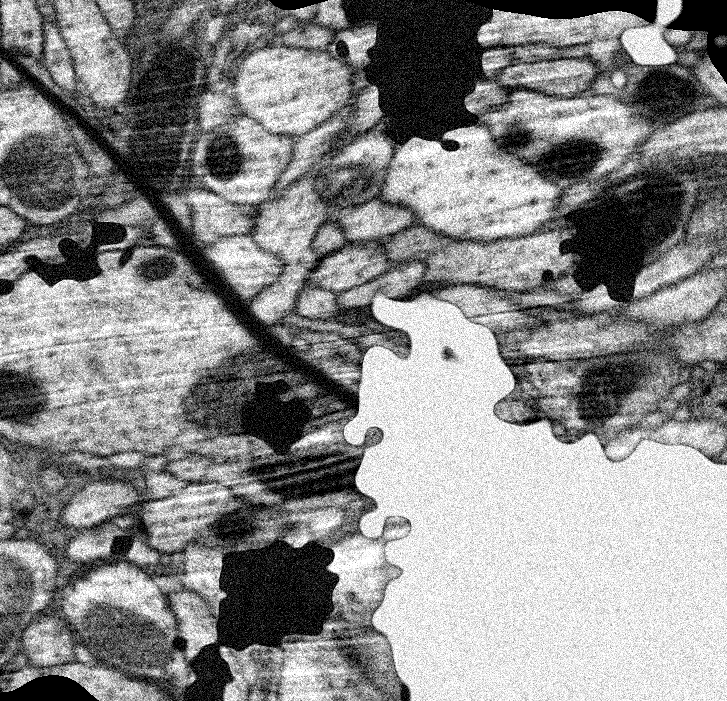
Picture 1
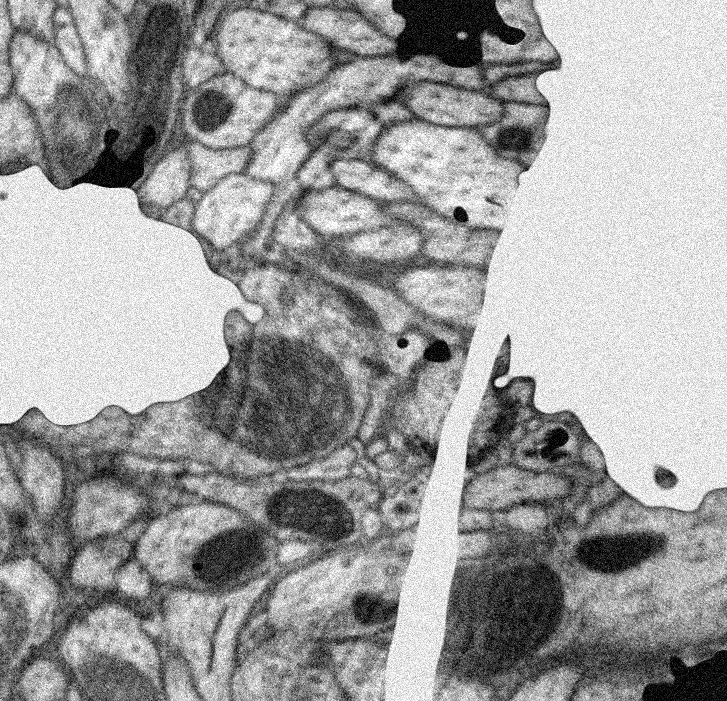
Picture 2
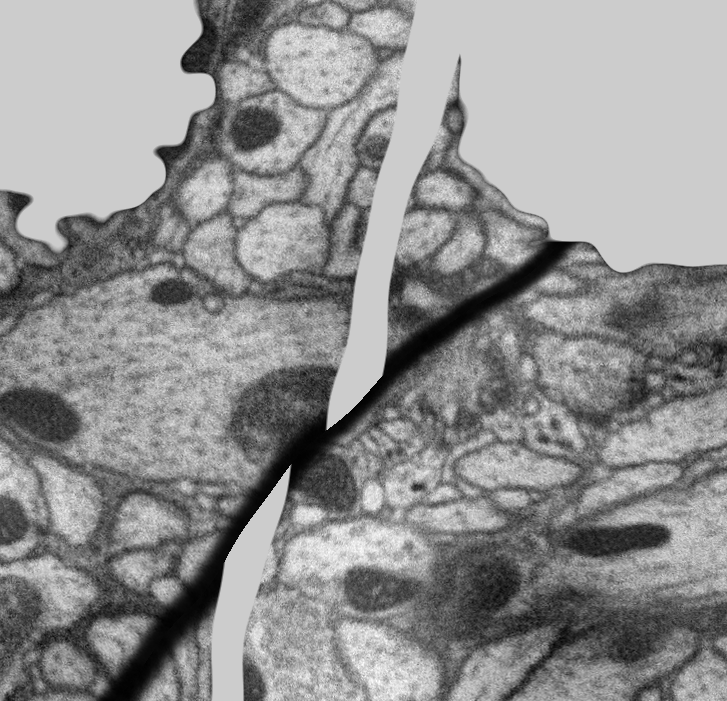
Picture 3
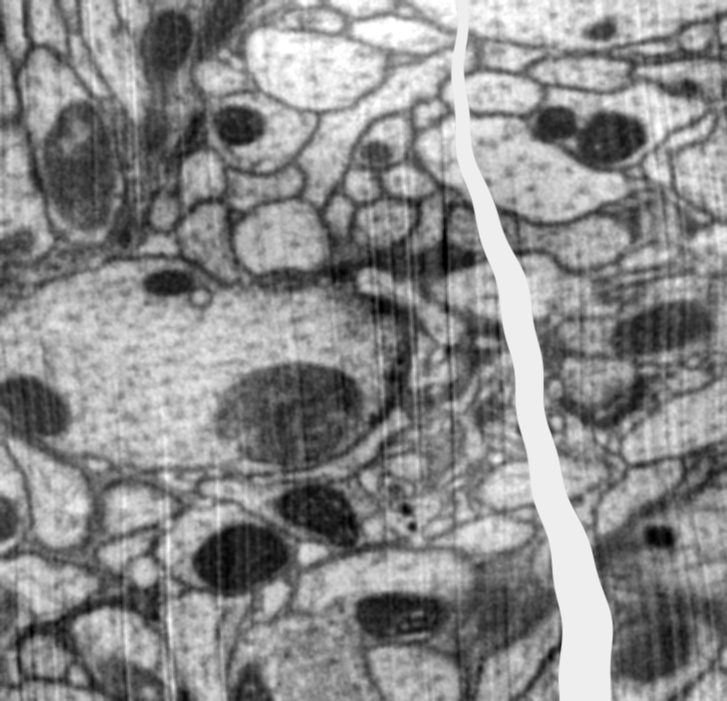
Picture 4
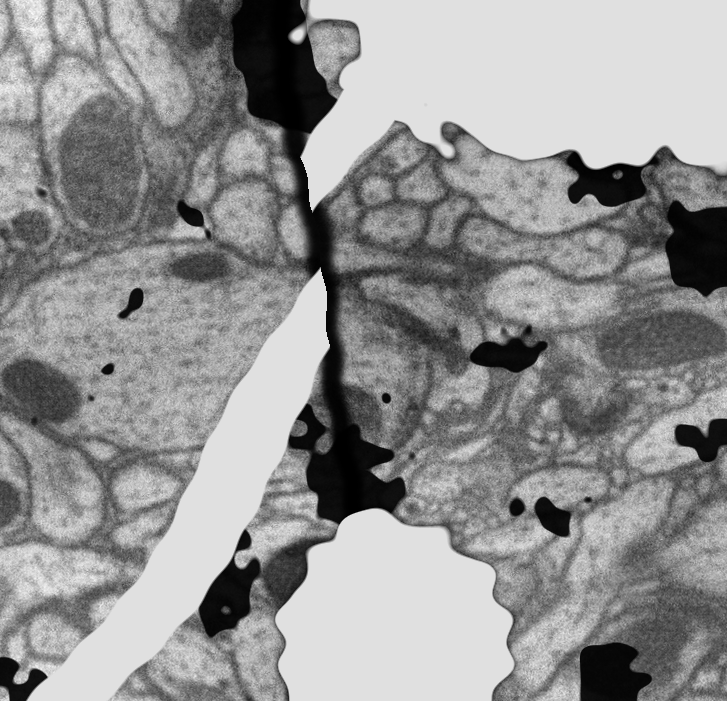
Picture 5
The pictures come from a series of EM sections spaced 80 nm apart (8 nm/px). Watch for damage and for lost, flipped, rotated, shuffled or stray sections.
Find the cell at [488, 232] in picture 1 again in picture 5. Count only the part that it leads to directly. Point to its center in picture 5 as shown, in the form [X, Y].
[535, 194]

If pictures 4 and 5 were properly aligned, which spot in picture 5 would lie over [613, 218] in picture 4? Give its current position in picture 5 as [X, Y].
[601, 232]

